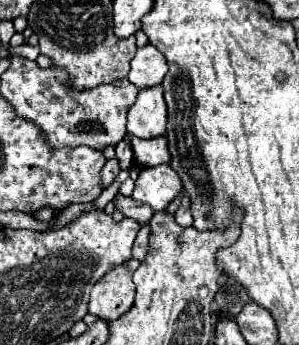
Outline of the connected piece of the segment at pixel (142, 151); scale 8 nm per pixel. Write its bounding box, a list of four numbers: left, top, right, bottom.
[124,133,170,167]

